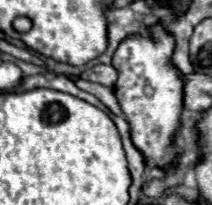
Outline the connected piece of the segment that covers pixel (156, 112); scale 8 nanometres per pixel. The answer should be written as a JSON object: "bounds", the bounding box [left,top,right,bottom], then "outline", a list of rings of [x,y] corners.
{"bounds":[112,27,182,167],"outline":[[[162,27],[150,29],[150,39],[132,35],[120,43],[112,57],[112,65],[118,71],[114,93],[122,105],[122,111],[132,127],[132,141],[142,151],[148,165],[172,167],[176,149],[172,137],[180,127],[182,115],[182,79],[170,67],[170,55],[174,51],[174,39],[164,33]]]}

